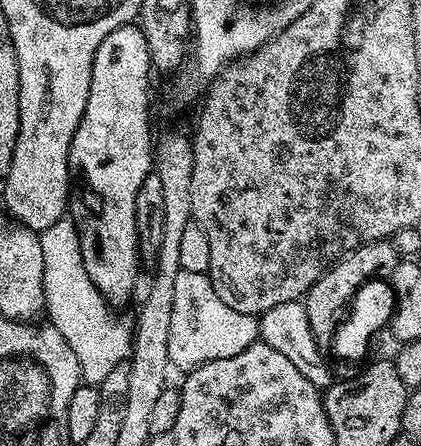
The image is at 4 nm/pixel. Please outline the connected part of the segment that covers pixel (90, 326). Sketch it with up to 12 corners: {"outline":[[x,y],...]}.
{"outline":[[77,228],[39,234],[48,324],[99,387],[133,325],[91,283]]}

